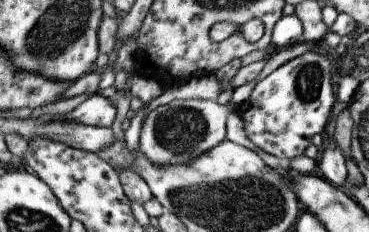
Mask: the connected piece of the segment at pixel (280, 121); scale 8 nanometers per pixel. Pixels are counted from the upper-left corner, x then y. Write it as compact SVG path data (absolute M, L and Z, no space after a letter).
M314 50L283 63L260 80L248 98L250 107L241 117L244 121L245 133L255 147L275 155L282 162L304 156L306 147L312 144L312 137L316 133L325 135L328 119L332 116L332 108L337 101L336 81L332 78L332 71L333 66L329 56L320 50Z

